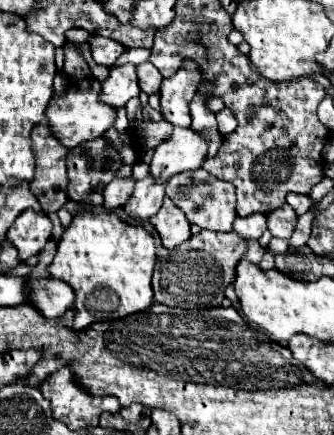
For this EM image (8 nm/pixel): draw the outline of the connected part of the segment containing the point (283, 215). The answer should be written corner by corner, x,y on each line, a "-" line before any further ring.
282,205
282,209
276,209
274,213
268,213
268,231
272,233
272,237
282,237
282,239
290,239
292,233
296,231
296,223
298,223
298,215
294,213
294,209
290,209
290,205

